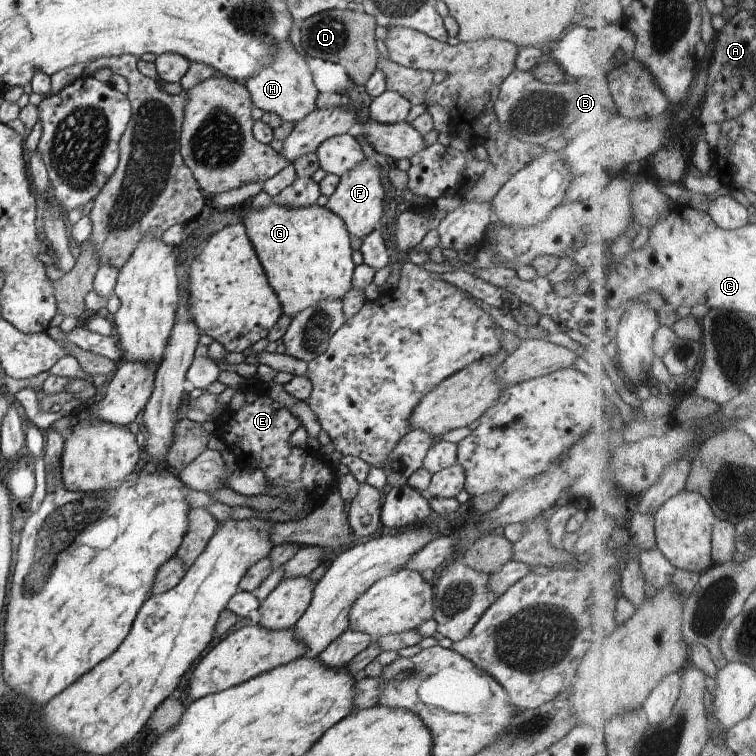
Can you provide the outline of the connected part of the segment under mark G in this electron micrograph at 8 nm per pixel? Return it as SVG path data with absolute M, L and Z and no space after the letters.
M273 199L269 206L259 210L246 204L242 212L242 222L284 315L294 319L296 314L321 301L343 300L353 288L352 277L356 265L352 261L353 250L347 227L336 214L329 212L325 207L292 209L280 207Z

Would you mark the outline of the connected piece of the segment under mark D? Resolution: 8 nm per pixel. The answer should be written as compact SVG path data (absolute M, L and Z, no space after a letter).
M326 10L300 22L302 47L308 56L341 65L357 85L366 85L379 68L381 59L376 45L376 20L367 13L352 10Z

